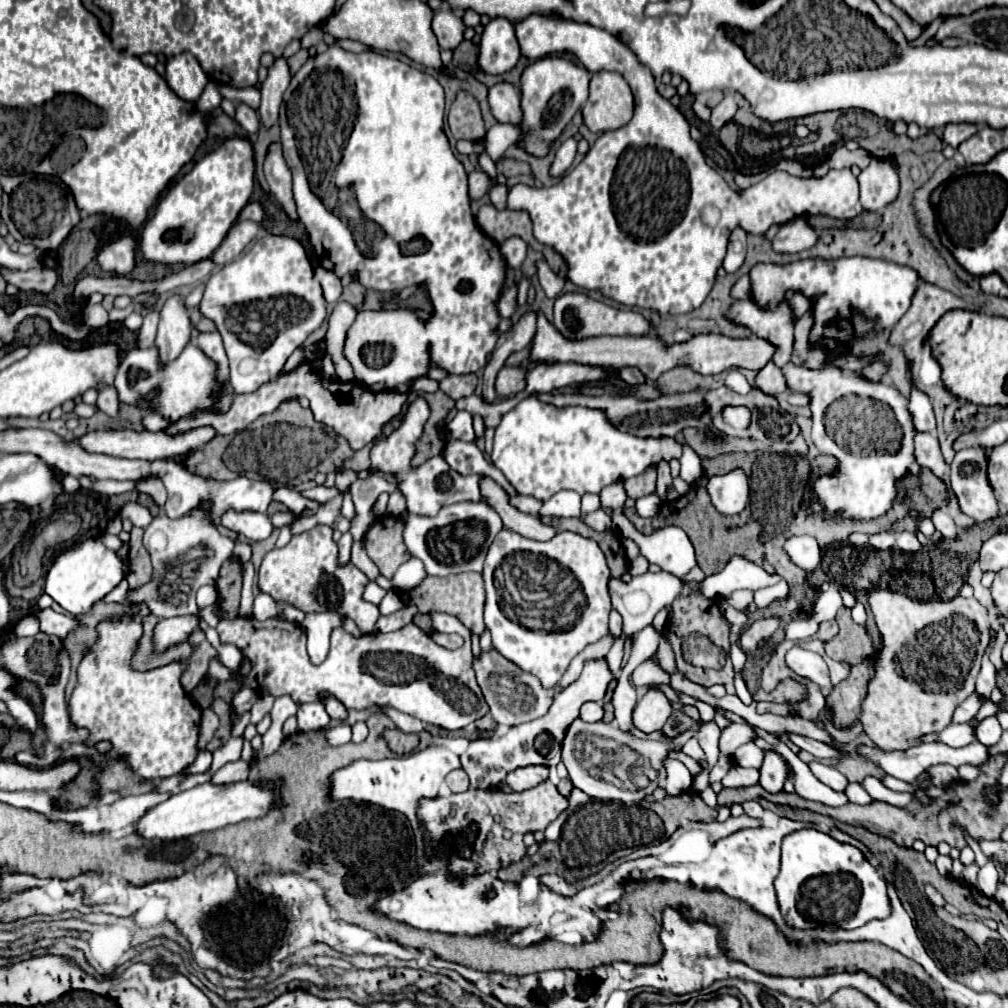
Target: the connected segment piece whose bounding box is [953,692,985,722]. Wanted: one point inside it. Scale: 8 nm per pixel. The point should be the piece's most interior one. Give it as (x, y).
(970, 706)

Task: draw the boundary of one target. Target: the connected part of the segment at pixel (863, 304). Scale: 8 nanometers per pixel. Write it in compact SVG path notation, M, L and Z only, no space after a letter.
M861 256L839 258L833 262L803 260L787 266L757 264L751 270L753 300L759 306L775 308L785 298L787 290L803 290L807 296L817 294L819 300L815 304L815 324L827 322L833 316L833 310L849 318L851 316L849 304L853 304L867 318L877 318L879 328L893 328L911 306L911 296L915 296L917 282L919 274L909 266L899 266L893 262L871 260Z

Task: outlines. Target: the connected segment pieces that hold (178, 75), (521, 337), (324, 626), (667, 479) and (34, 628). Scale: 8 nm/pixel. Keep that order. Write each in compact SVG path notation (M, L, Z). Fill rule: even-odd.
M175 54L165 62L165 80L179 98L195 102L209 82L209 76L203 72L195 56Z
M527 310L515 326L511 326L507 332L503 332L497 340L497 346L491 354L491 360L485 366L485 374L483 374L483 400L485 402L493 402L497 398L495 394L495 376L499 372L499 368L505 364L505 360L517 352L523 350L535 336L535 312Z
M333 610L319 612L319 614L307 614L303 620L303 630L307 632L307 652L309 660L313 664L321 664L326 659L330 644L331 632L341 626L341 616Z
M661 462L659 470L657 470L657 496L661 500L667 498L667 488L671 488L673 484L673 478L671 478L671 472L669 472L669 464L667 462Z
M35 616L23 618L23 620L17 624L17 628L15 628L15 634L17 634L17 636L35 636L37 632L39 632L39 622L37 622Z

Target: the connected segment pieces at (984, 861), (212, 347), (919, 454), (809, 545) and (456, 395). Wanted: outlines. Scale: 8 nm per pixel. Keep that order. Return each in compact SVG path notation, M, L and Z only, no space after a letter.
M974 848L975 862L980 867L977 876L977 887L979 893L984 894L988 898L993 898L999 879L998 871L993 863L992 857L985 855L977 855L977 849Z
M201 332L197 338L197 346L213 360L217 362L219 370L217 370L217 378L219 382L227 382L229 380L229 366L227 366L227 354L223 348L223 340L219 336L219 332Z
M915 432L913 446L915 446L915 464L933 470L941 478L947 470L947 464L943 462L937 436L925 434L925 432Z
M791 536L785 540L783 550L803 570L815 570L821 562L821 552L811 536Z
M463 374L463 376L447 376L439 382L439 388L453 400L459 400L463 396L471 396L477 386L475 374Z

